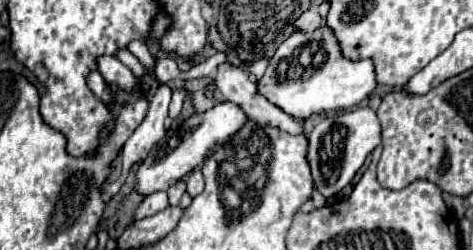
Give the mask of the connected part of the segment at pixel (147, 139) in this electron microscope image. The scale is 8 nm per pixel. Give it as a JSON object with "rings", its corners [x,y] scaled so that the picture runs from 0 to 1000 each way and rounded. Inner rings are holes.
{"rings":[[[336,332],[319,412],[315,412],[315,452],[307,484],[285,516],[285,532],[264,564],[260,580],[260,696],[243,728],[222,728],[214,744],[214,764],[226,784],[237,788],[252,768],[260,744],[273,676],[285,652],[298,652],[311,620],[315,596],[349,540],[349,468],[353,468],[353,428],[362,404],[362,356],[353,332]]]}

